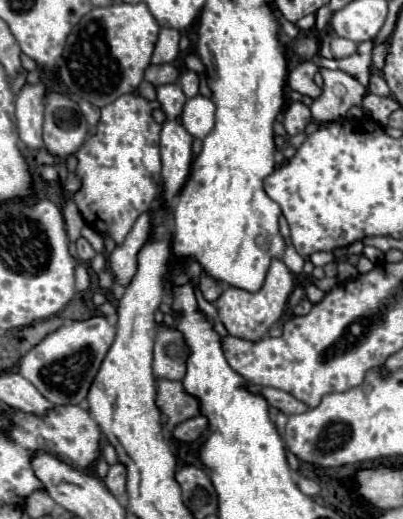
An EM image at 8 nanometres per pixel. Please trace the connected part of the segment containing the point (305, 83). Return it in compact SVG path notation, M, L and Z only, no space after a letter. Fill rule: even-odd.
M302 62L288 74L288 84L292 90L306 94L310 98L320 96L320 88L314 84L314 74L318 72L318 66L314 62Z

